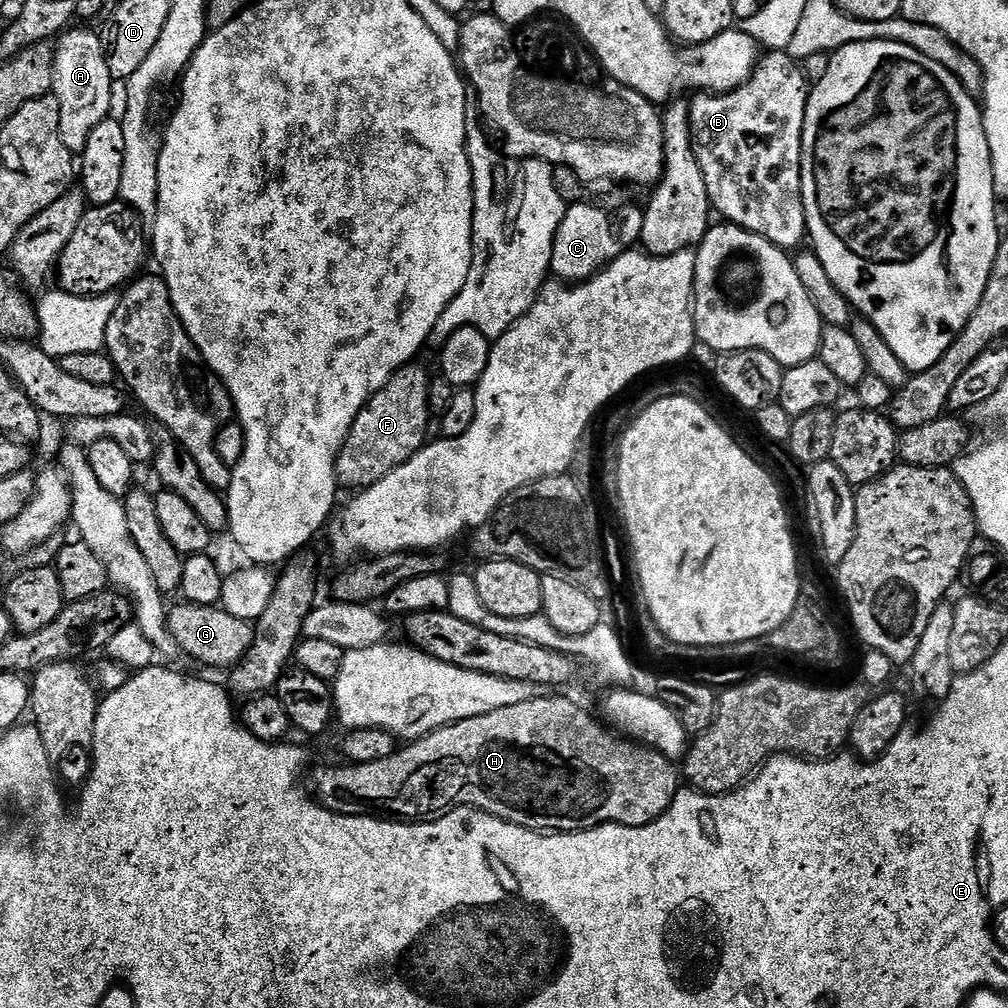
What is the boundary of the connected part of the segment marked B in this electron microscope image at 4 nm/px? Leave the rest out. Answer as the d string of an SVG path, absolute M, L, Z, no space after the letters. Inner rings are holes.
M769 51L767 54L761 55L759 64L756 65L756 69L752 71L752 77L747 80L741 88L738 90L734 90L733 92L721 92L719 94L696 94L693 96L696 96L693 98L693 100L690 100L690 107L688 109L688 117L690 118L690 122L692 123L692 147L696 150L696 157L698 158L698 162L702 166L702 174L706 178L706 186L708 187L708 200L712 203L713 209L717 213L721 212L723 219L727 221L727 223L730 224L736 224L739 226L739 228L745 228L746 230L750 230L754 234L758 234L762 238L766 238L770 243L776 244L779 248L785 249L785 250L793 250L792 248L799 249L801 245L800 243L805 243L807 234L808 234L808 223L806 222L806 210L804 209L804 199L802 198L802 174L800 173L800 163L802 162L802 138L800 135L804 133L804 123L806 122L806 106L808 105L808 93L810 91L810 80L807 80L806 77L804 77L804 72L801 67L801 65L798 63L798 61L793 58L792 56L789 56L787 51L782 52L774 52Z

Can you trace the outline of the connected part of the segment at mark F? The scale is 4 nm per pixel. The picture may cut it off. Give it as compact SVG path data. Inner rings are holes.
M413 362L396 371L358 414L348 440L336 456L336 483L341 489L363 490L374 486L386 474L398 470L429 439L430 373L418 365Z

